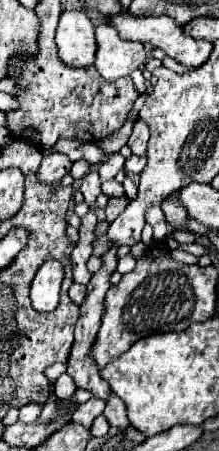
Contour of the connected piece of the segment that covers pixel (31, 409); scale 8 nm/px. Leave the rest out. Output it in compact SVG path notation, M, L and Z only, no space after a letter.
M35 403L25 405L25 407L19 409L19 421L23 421L23 423L33 423L33 421L37 421L39 413L41 413L41 405L35 405Z

